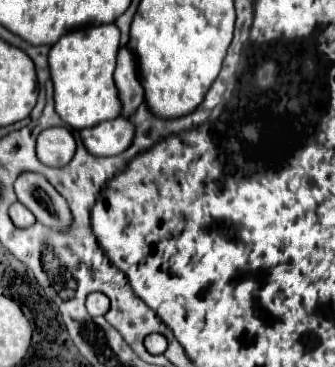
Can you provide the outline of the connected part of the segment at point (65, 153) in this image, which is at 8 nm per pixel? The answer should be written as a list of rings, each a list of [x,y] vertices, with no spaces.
[[[46,128],[38,136],[36,152],[38,160],[46,166],[66,166],[76,152],[76,138],[70,128]]]

